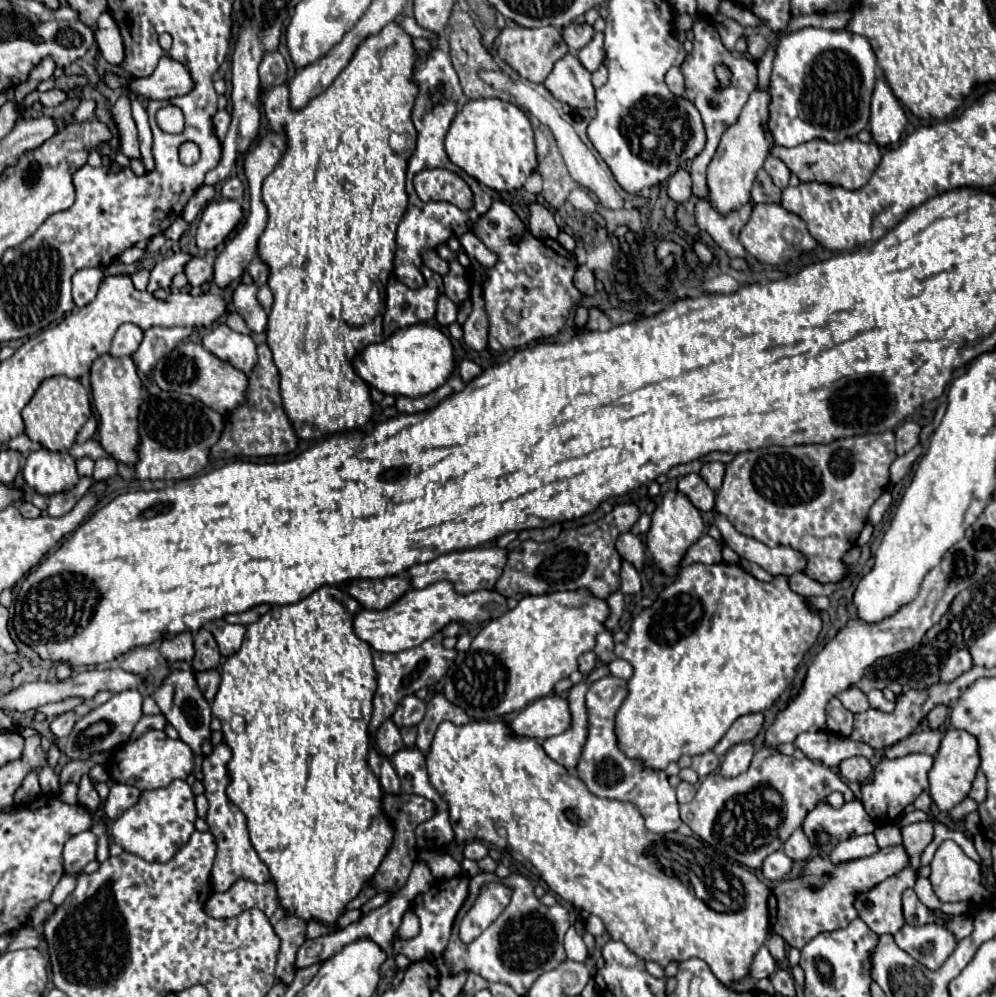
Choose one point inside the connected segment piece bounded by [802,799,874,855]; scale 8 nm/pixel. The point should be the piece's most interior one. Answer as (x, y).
(826, 827)

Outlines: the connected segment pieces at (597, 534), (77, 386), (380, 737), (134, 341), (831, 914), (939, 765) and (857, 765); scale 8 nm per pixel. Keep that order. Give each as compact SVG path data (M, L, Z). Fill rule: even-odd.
M616 505L602 519L580 525L576 529L562 529L558 539L548 543L522 541L508 555L508 565L496 583L496 591L504 597L520 601L526 595L544 595L554 591L574 591L586 587L600 599L608 599L620 587L620 565L622 559L614 549L616 537L630 531L638 521L640 511L636 505Z
M56 375L50 379L44 379L40 387L36 389L30 403L22 409L22 419L26 425L26 435L40 443L42 447L50 451L64 451L74 445L76 433L82 429L82 425L90 417L90 401L88 391L82 387L78 379L70 379L64 375Z
M388 719L376 733L376 749L384 755L384 757L392 757L396 751L400 751L404 747L400 731L396 729L396 725L392 725L392 719Z
M124 323L118 327L112 347L110 347L110 355L114 357L124 357L124 355L132 355L138 345L142 341L142 329L134 323Z
M904 845L886 847L874 853L872 857L862 857L840 865L832 865L830 859L814 857L804 865L804 875L792 881L782 881L772 889L772 895L768 899L770 933L782 935L790 947L802 949L812 937L816 937L822 931L844 929L852 919L858 917L854 909L856 893L872 889L886 877L906 869L908 863L910 857Z
M948 729L944 733L940 751L934 757L934 767L928 773L928 783L930 783L928 793L940 811L950 811L954 805L958 805L962 799L966 799L966 795L972 787L972 781L976 777L978 765L980 765L980 757L978 757L976 739L970 733Z
M850 757L840 763L840 775L852 783L866 783L872 773L872 765L866 757Z

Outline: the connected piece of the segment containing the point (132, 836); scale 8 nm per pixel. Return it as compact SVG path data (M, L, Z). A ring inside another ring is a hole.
M172 781L168 787L144 791L140 801L114 821L112 837L126 853L138 855L144 861L166 863L188 843L196 829L196 817L194 793L190 791L190 785L186 781Z

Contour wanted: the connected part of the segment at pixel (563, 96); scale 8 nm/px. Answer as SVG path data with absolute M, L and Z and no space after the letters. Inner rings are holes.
M570 53L556 62L544 85L558 101L568 103L570 107L594 107L594 87L590 83L590 73Z

